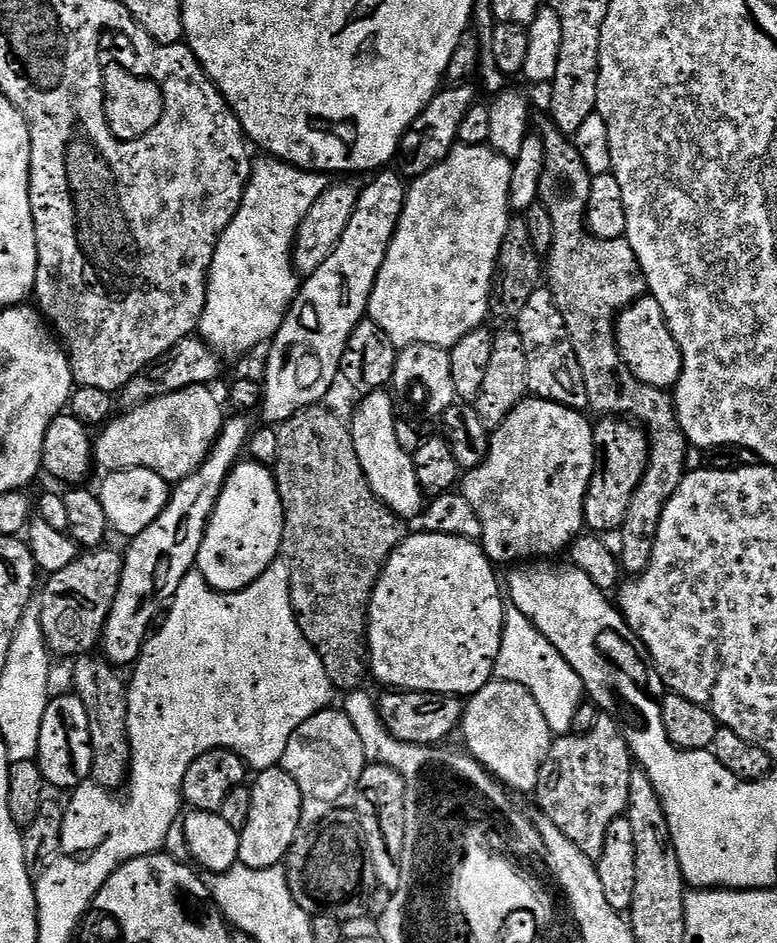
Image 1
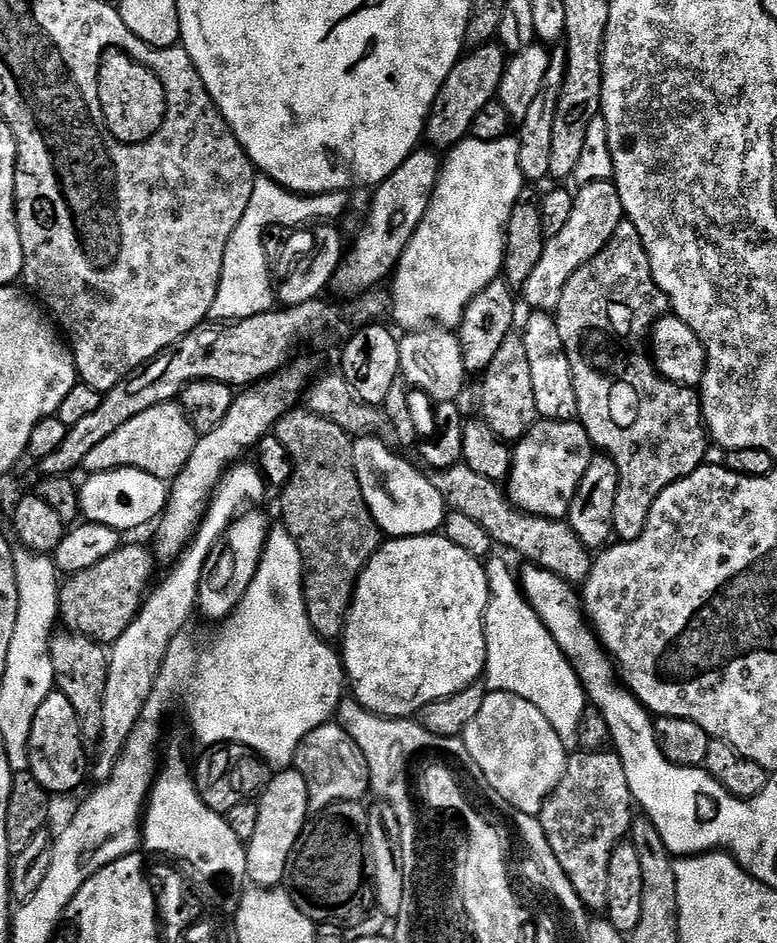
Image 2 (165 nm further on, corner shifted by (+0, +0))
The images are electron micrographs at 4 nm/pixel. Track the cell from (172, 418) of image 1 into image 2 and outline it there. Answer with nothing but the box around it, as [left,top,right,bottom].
[82,403,197,482]

